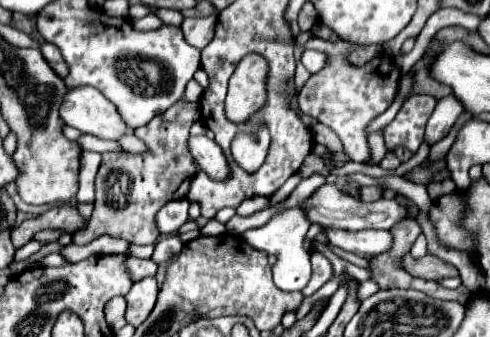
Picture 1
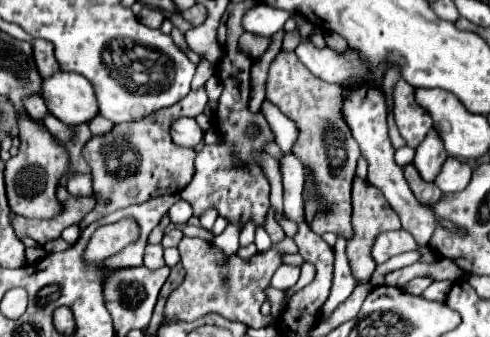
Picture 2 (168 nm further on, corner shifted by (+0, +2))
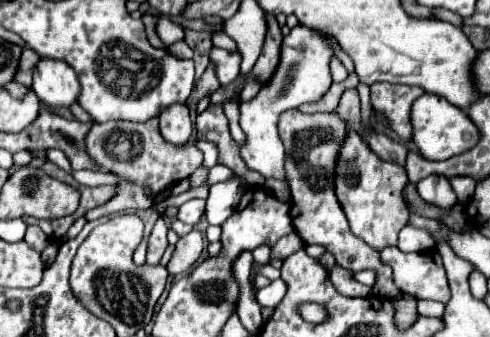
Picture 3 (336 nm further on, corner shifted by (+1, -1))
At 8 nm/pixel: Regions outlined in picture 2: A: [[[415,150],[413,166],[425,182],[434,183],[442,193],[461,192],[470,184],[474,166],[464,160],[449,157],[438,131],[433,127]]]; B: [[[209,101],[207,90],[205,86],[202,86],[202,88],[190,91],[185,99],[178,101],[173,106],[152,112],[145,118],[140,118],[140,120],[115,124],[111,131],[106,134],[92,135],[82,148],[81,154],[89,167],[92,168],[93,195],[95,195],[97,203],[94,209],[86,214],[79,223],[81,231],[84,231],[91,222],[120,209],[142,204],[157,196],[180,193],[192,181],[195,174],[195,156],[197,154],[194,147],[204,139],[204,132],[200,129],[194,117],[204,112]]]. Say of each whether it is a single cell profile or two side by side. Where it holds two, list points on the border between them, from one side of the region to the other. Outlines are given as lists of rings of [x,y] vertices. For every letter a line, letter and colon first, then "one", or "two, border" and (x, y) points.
A: two, border (448, 156), (441, 166), (436, 179), (432, 182)
B: two, border (193, 117), (185, 115), (178, 117), (169, 127), (169, 135), (176, 144), (193, 148)

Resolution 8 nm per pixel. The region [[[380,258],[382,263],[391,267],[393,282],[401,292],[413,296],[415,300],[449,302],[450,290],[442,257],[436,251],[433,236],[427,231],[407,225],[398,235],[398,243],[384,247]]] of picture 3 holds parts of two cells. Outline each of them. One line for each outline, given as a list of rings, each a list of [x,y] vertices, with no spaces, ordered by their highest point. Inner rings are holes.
[[[407,225],[398,235],[398,243],[395,244],[403,252],[430,252],[436,249],[436,242],[433,236],[427,231],[416,229]]]
[[[388,245],[380,251],[380,258],[382,263],[391,267],[393,282],[401,292],[413,296],[415,300],[434,300],[444,304],[449,302],[449,284],[441,254],[436,249],[426,253],[403,252],[396,245]]]

